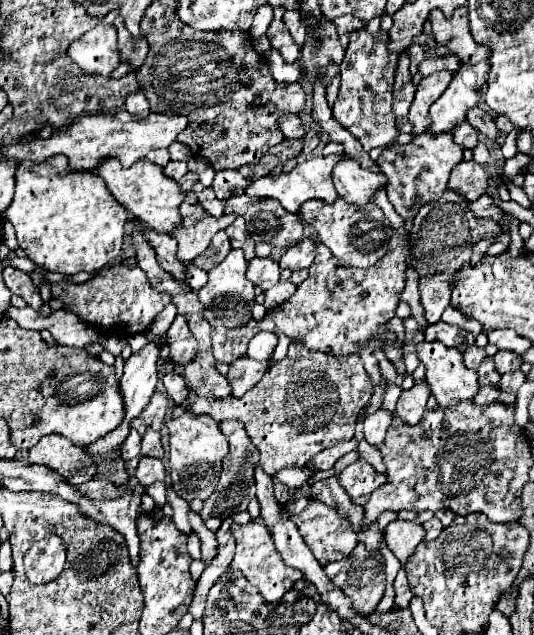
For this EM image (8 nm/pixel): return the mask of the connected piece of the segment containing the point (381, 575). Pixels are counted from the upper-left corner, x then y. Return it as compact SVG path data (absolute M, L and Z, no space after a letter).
M357 543L357 547L351 551L351 557L337 561L337 563L327 563L325 567L327 577L343 591L347 597L353 601L353 609L361 615L367 617L375 611L375 605L385 593L385 563L381 561L379 551L369 551L363 543Z

